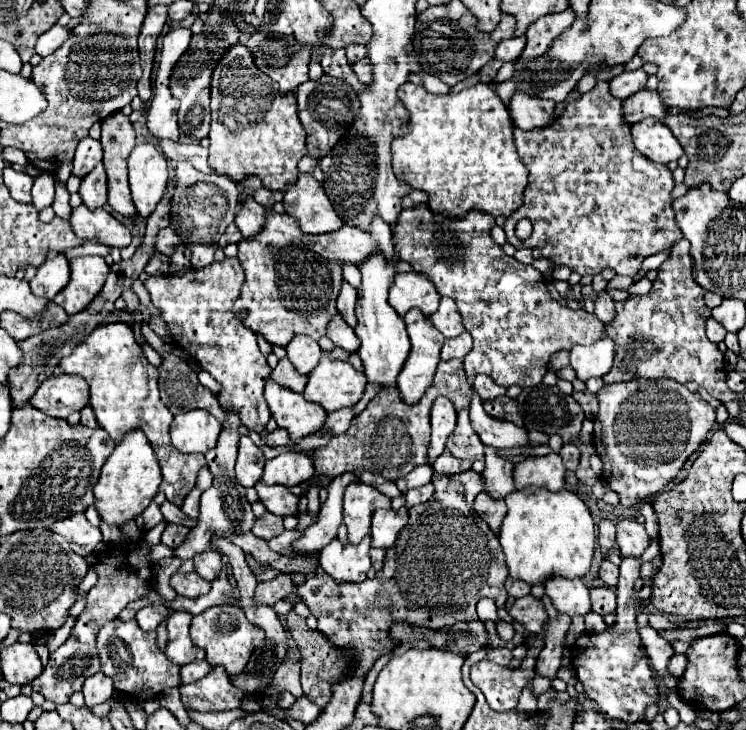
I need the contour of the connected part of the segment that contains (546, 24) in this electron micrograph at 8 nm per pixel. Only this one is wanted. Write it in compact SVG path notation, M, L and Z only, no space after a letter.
M566 9L560 15L548 15L548 17L534 21L526 31L528 43L520 55L520 61L528 63L528 61L534 61L536 57L544 55L550 49L552 41L558 39L574 23L574 19L576 19L574 13L570 9Z

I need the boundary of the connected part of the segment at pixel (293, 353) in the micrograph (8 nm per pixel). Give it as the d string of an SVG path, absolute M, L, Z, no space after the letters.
M296 335L288 345L288 359L290 363L304 375L308 375L320 361L320 355L322 355L322 349L320 345L308 337L308 335Z

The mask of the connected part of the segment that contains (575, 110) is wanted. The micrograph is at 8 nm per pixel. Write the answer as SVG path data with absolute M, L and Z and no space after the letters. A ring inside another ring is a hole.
M598 81L592 91L584 93L578 101L568 103L554 125L532 131L514 129L518 155L530 175L522 207L504 223L508 243L516 249L540 247L544 257L550 257L556 265L566 265L580 275L596 275L608 267L616 275L634 277L646 257L680 241L682 233L674 221L670 201L674 189L672 173L666 165L644 157L634 147L630 131L632 127L624 121L622 101L610 93L608 81ZM524 217L532 221L534 233L526 241L520 241L514 227Z

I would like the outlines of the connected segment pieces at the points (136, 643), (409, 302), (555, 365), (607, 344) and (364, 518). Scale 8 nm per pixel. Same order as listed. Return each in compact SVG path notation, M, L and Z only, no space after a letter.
M108 621L98 637L96 649L100 657L100 669L114 679L114 687L120 693L134 697L136 701L146 701L158 697L162 691L180 685L180 665L172 665L160 651L154 631L142 631L136 621Z
M396 273L390 285L390 305L404 317L412 307L418 307L426 317L430 317L438 309L440 295L428 277L420 277L418 273Z
M561 350L554 353L550 359L551 370L554 372L558 371L558 369L562 369L562 367L566 367L569 365L569 351Z
M610 337L598 339L592 345L576 345L570 349L570 365L582 381L604 377L612 369L612 361L614 341Z
M352 483L344 493L344 525L348 527L348 541L358 543L370 533L372 513L378 507L390 507L390 499L364 483Z

